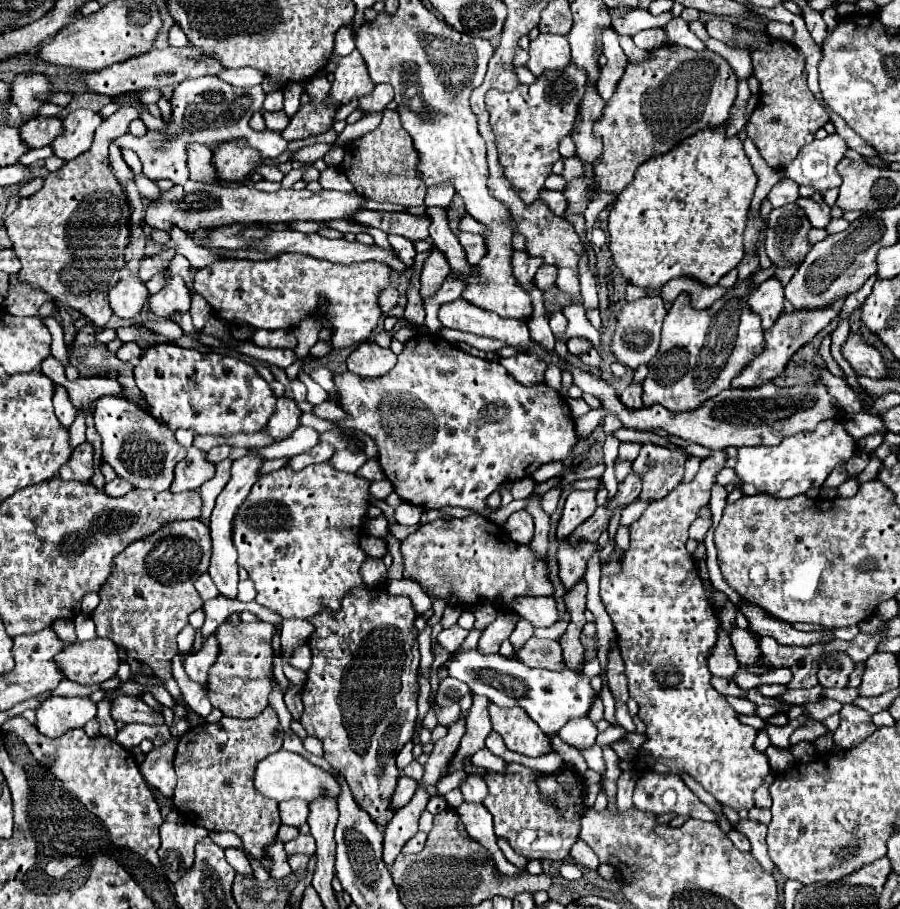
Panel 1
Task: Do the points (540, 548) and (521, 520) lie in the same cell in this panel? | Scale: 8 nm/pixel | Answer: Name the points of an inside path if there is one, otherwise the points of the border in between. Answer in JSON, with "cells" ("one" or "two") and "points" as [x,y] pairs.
{"cells":"two","points":[[525,509],[533,516],[534,519],[533,540],[528,545]]}

